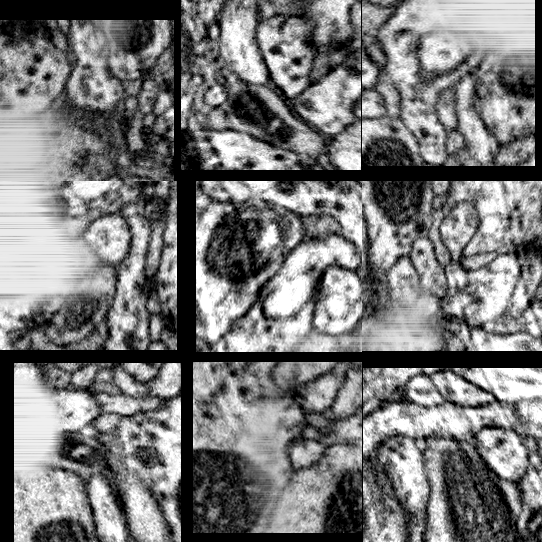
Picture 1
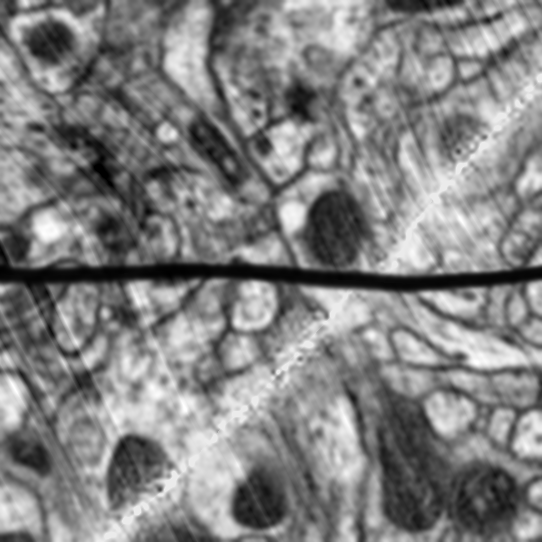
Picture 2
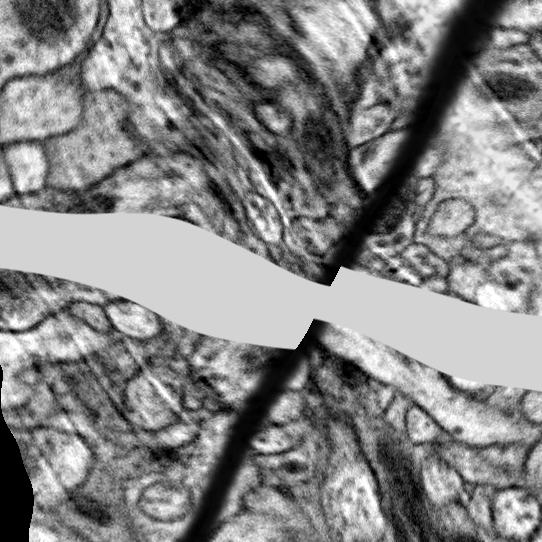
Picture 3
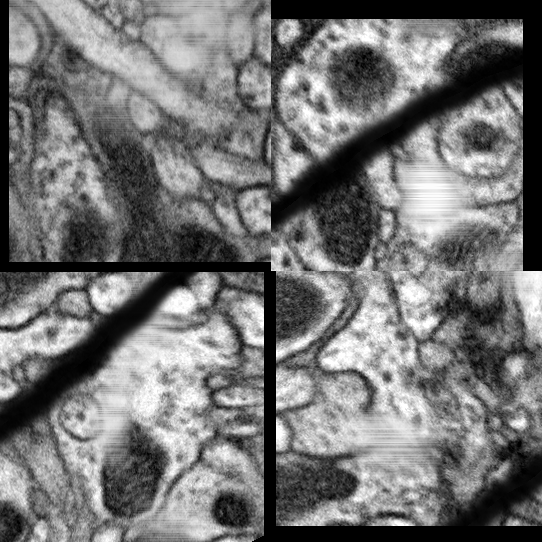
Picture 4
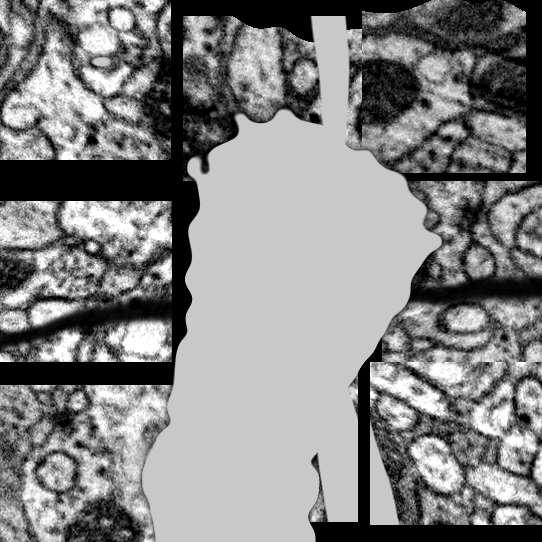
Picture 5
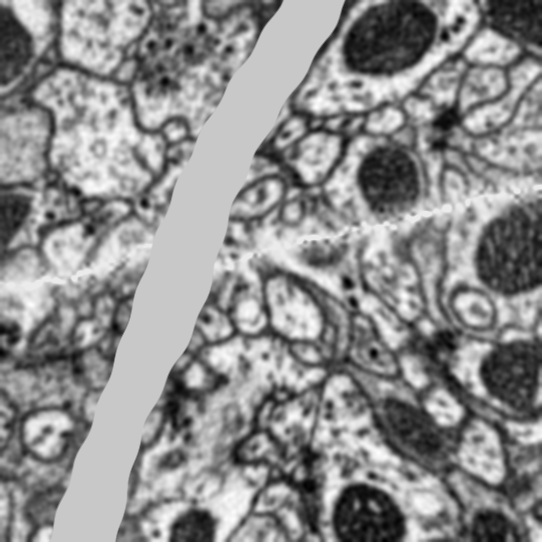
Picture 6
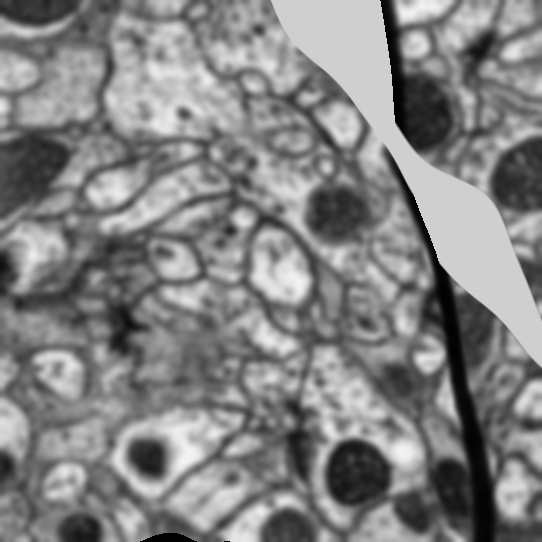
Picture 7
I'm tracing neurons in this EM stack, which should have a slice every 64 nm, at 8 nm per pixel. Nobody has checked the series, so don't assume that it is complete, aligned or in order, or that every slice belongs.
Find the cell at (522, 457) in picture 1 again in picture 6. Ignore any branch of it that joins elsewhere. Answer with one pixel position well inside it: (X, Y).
(484, 458)

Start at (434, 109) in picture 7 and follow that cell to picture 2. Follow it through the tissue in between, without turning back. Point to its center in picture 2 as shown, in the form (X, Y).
(326, 218)

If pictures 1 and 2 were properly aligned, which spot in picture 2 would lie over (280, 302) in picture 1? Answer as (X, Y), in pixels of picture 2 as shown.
(202, 308)

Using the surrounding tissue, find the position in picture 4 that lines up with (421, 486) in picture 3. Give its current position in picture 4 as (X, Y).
(156, 180)

